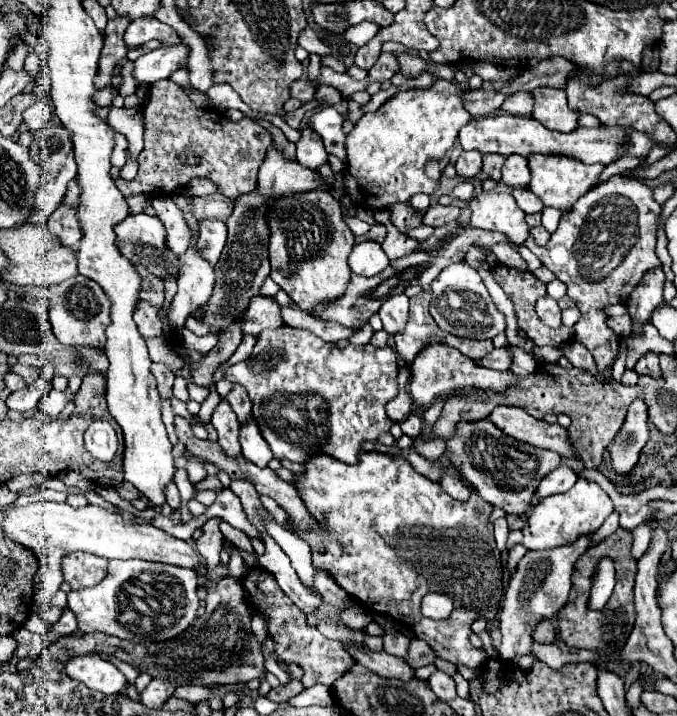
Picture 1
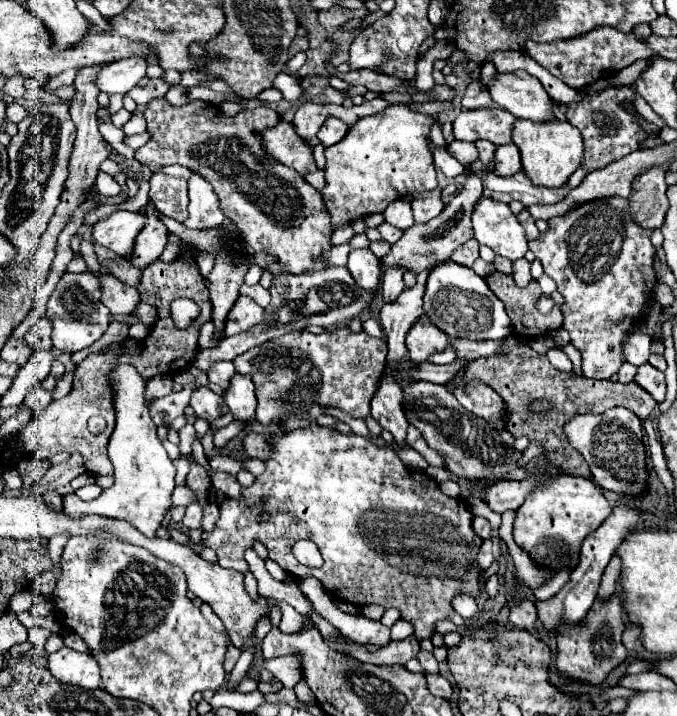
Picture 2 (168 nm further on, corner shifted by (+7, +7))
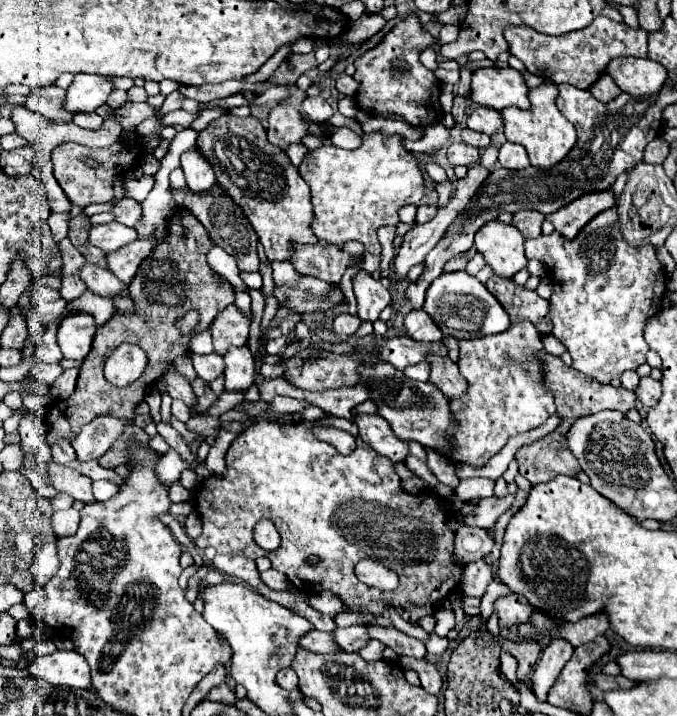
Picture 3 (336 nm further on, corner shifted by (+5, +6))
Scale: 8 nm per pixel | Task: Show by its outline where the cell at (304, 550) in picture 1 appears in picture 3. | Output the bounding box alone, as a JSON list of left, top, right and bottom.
[333,625,371,653]

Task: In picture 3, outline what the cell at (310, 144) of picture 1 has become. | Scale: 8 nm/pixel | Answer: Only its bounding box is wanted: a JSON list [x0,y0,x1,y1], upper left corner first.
[301,97,333,123]

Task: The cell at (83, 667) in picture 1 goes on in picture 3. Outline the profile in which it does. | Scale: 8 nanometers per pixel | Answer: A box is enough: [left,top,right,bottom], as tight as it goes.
[31,651,91,689]

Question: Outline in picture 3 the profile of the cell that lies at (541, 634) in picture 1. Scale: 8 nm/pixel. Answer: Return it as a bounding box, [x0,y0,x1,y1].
[495,595,533,627]

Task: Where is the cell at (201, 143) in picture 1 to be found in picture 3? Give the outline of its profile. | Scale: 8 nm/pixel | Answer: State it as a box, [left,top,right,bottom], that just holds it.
[195,113,317,263]

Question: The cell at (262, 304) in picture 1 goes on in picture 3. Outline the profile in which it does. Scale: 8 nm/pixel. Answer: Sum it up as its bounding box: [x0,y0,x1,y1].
[209,305,251,355]

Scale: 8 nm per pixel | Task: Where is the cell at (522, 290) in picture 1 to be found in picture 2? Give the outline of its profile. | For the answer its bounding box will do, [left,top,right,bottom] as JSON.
[485,272,563,338]

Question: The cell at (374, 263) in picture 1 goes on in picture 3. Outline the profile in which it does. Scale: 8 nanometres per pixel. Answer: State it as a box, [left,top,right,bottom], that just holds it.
[353,269,391,321]

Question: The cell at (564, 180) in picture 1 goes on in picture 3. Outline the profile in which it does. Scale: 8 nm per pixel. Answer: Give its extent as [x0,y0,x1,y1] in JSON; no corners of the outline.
[503,83,577,169]

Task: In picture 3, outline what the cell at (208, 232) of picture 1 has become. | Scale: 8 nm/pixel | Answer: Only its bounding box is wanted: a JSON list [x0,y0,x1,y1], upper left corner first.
[181,147,215,193]

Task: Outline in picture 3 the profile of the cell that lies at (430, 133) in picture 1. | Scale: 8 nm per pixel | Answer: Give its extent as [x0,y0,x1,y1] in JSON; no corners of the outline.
[299,133,425,271]

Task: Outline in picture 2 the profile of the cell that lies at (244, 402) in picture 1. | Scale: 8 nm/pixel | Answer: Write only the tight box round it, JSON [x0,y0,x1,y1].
[207,362,235,390]

